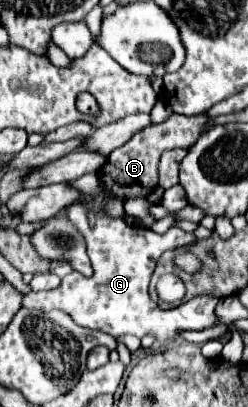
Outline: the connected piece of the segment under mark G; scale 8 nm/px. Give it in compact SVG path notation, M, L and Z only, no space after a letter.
M72 203L63 210L67 217L72 219L77 230L84 235L94 275L84 277L82 273L72 271L62 279L60 287L52 291L38 291L38 293L30 291L28 295L24 295L24 305L28 309L32 307L38 311L62 309L80 327L104 331L112 337L136 335L142 339L144 335L152 335L158 341L174 339L182 331L192 331L192 329L198 331L220 325L220 319L216 317L216 305L218 305L216 297L196 297L176 309L164 311L148 295L148 285L156 261L164 251L192 243L194 239L192 233L186 233L182 229L170 229L164 235L158 235L152 229L140 225L126 225L118 217L98 217L94 227L90 227L86 211L80 203Z

